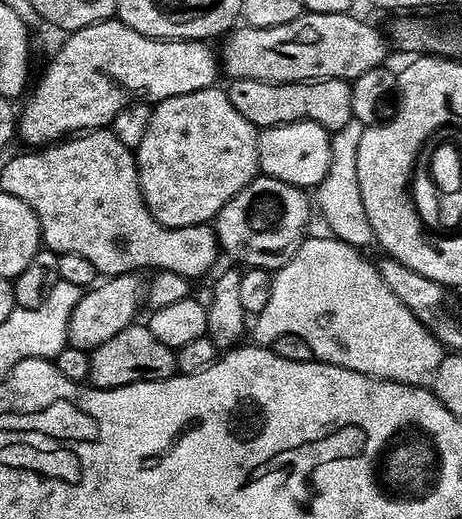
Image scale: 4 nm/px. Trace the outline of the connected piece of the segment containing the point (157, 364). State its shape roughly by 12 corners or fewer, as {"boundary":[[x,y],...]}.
{"boundary":[[133,323],[88,354],[117,389],[177,376],[176,350]]}

